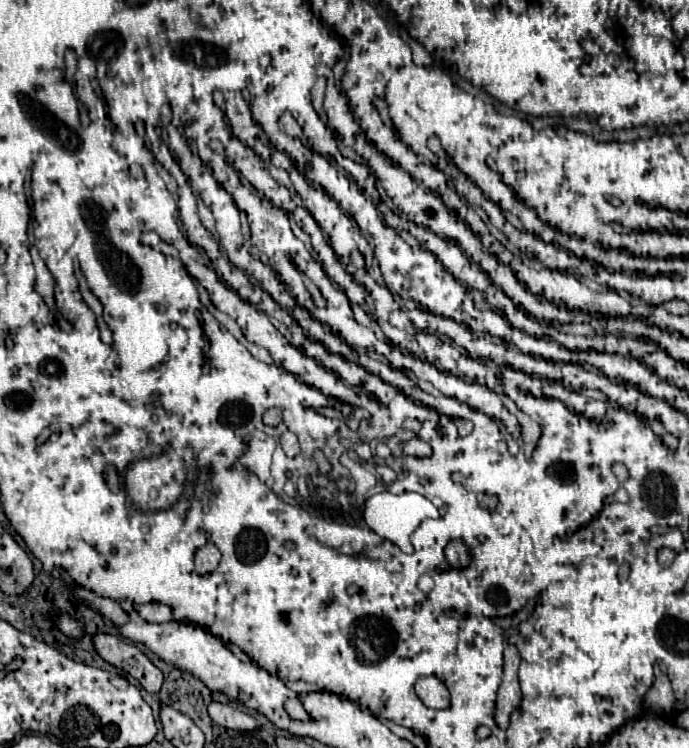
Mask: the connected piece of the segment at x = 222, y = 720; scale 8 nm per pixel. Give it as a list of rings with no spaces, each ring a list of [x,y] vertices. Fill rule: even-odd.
[[[209,702],[207,712],[209,712],[209,716],[215,724],[231,728],[231,730],[249,732],[249,730],[259,730],[261,728],[253,716],[249,716],[249,714],[233,708],[233,706],[221,704],[221,702]]]

